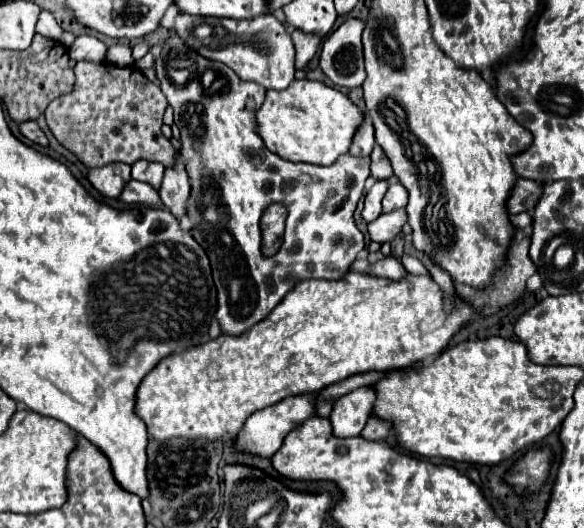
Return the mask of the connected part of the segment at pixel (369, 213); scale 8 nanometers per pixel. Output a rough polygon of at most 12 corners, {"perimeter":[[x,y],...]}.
{"perimeter":[[376,181],[366,193],[362,219],[366,223],[382,213],[388,181]]}

